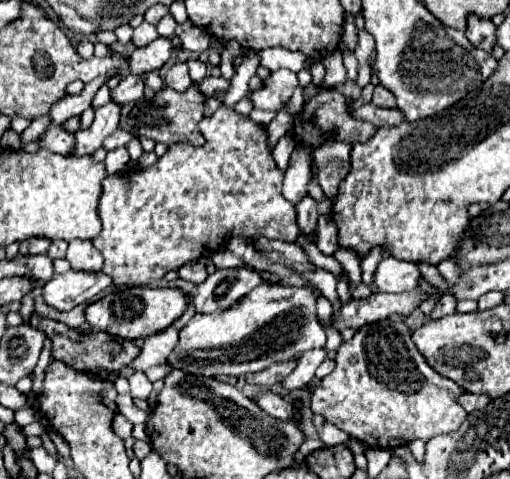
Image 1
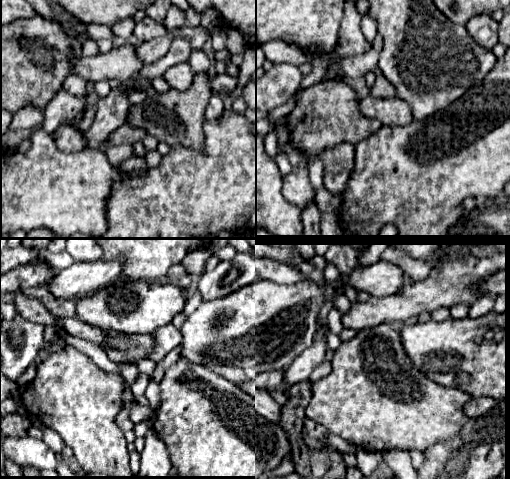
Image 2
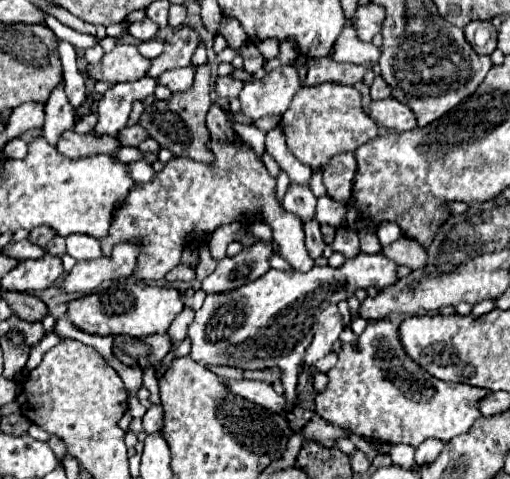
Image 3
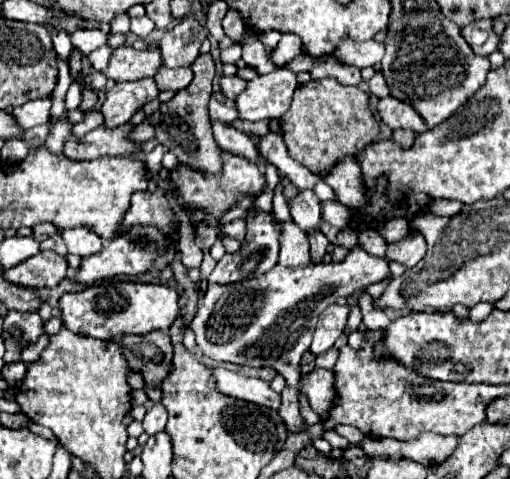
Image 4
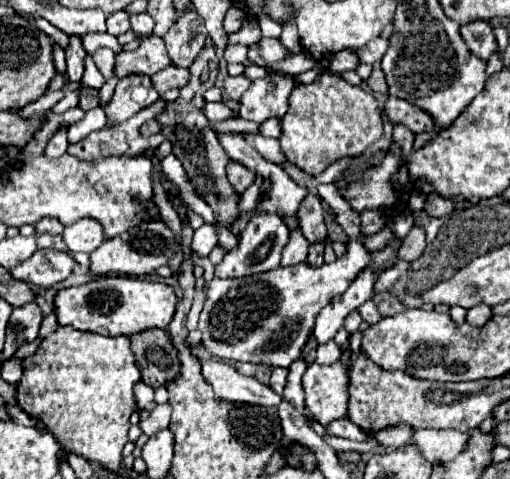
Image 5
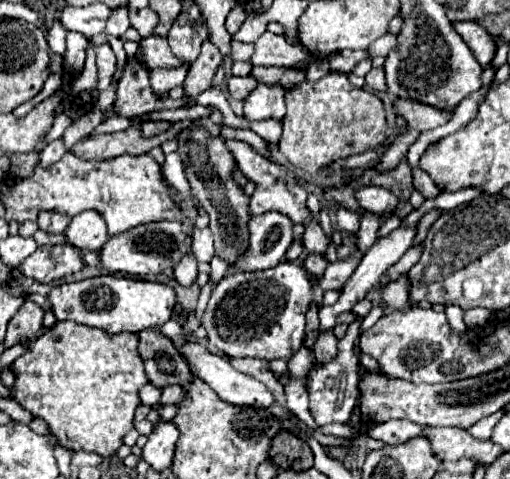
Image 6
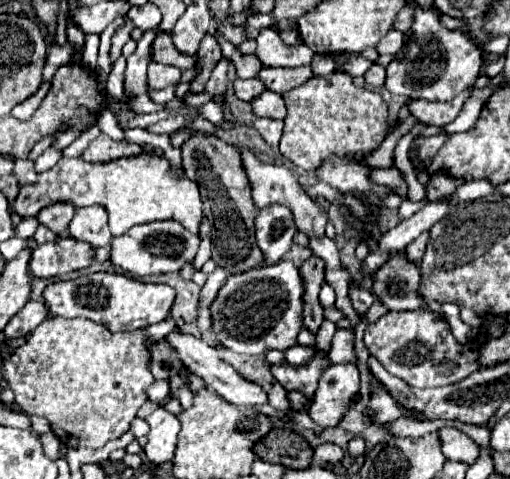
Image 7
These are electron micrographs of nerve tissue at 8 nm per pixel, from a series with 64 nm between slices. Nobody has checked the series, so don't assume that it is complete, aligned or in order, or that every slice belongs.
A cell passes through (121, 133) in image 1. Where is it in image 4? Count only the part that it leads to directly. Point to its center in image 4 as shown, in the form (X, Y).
(144, 132)

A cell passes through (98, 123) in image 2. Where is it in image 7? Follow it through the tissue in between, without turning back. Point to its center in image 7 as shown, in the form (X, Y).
(136, 95)

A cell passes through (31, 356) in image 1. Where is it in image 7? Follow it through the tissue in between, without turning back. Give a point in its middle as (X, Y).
(30, 317)

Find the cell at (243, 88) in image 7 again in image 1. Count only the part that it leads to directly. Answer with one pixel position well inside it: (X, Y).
(209, 86)

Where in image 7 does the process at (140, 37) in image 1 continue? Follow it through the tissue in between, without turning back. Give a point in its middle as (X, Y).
(147, 18)

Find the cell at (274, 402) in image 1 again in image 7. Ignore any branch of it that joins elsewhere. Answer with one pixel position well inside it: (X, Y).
(202, 360)

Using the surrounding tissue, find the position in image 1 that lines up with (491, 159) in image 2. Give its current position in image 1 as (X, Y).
(489, 164)

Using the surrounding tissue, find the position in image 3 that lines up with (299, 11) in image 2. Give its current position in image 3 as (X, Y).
(297, 16)

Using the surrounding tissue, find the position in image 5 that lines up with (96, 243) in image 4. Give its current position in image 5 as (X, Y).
(96, 243)

